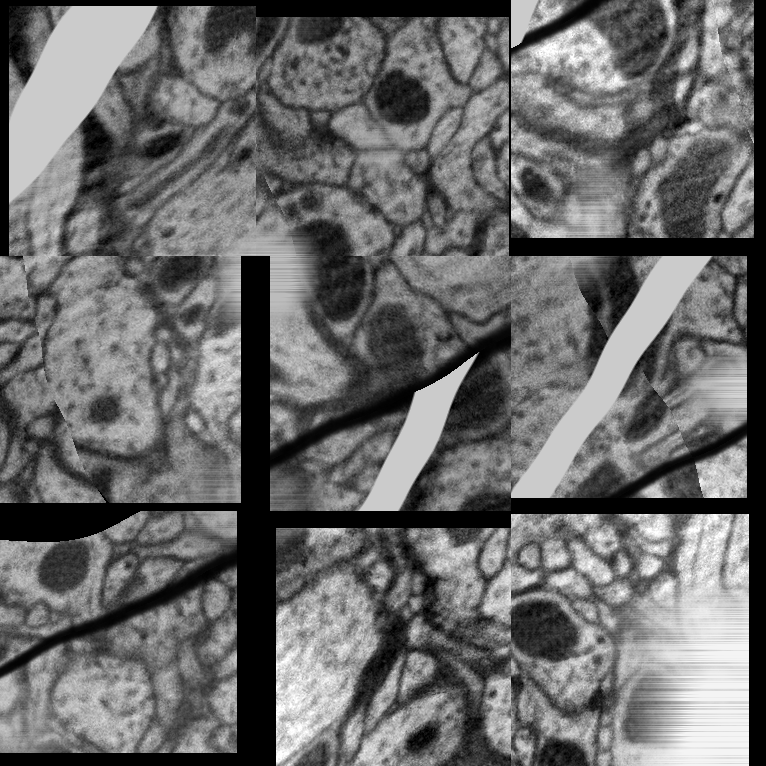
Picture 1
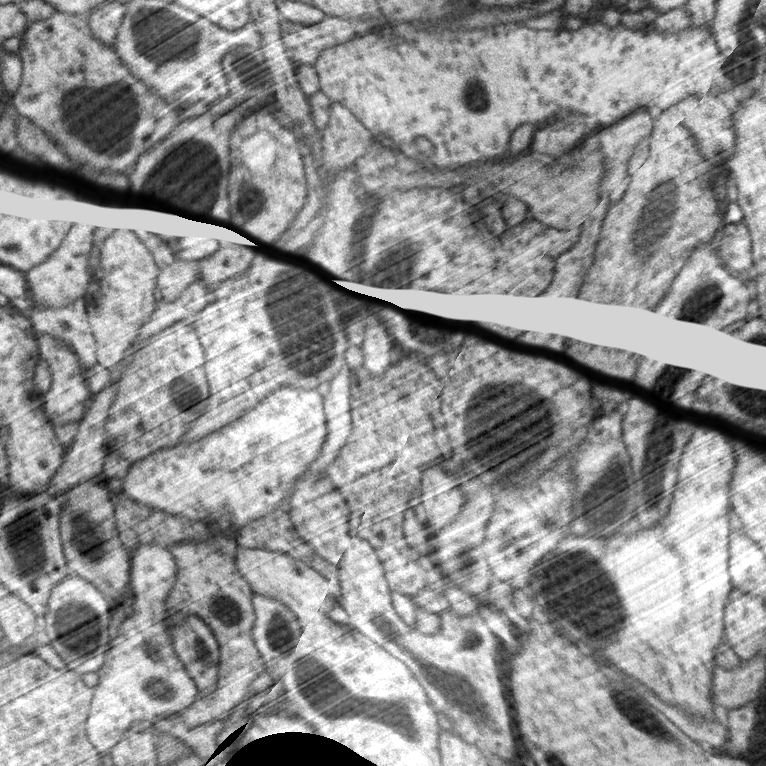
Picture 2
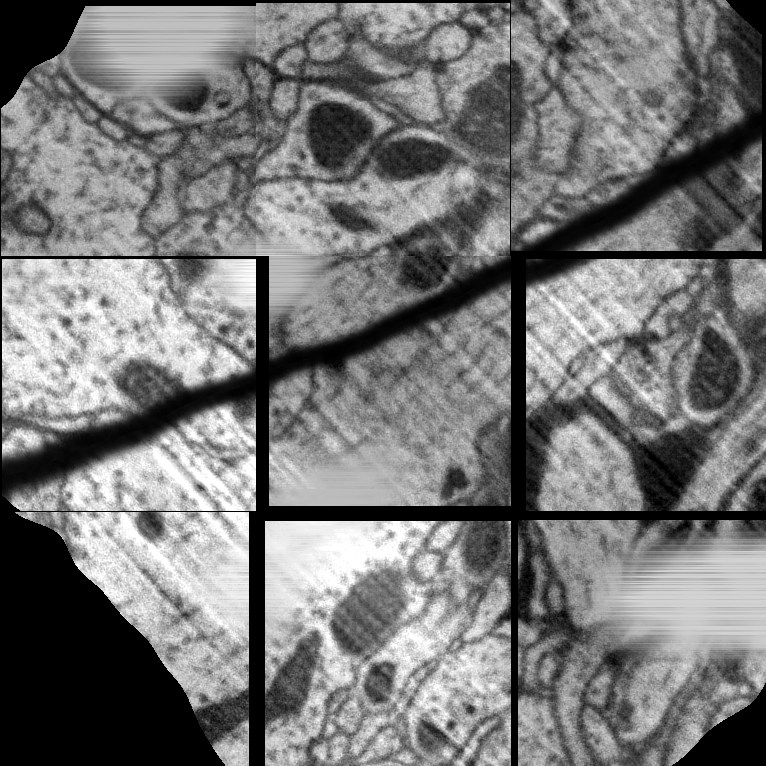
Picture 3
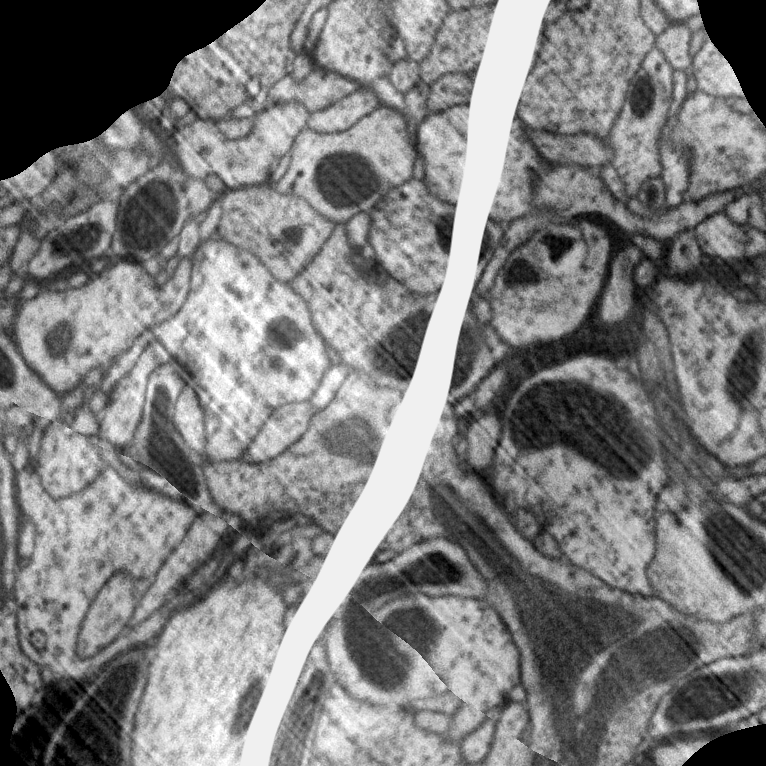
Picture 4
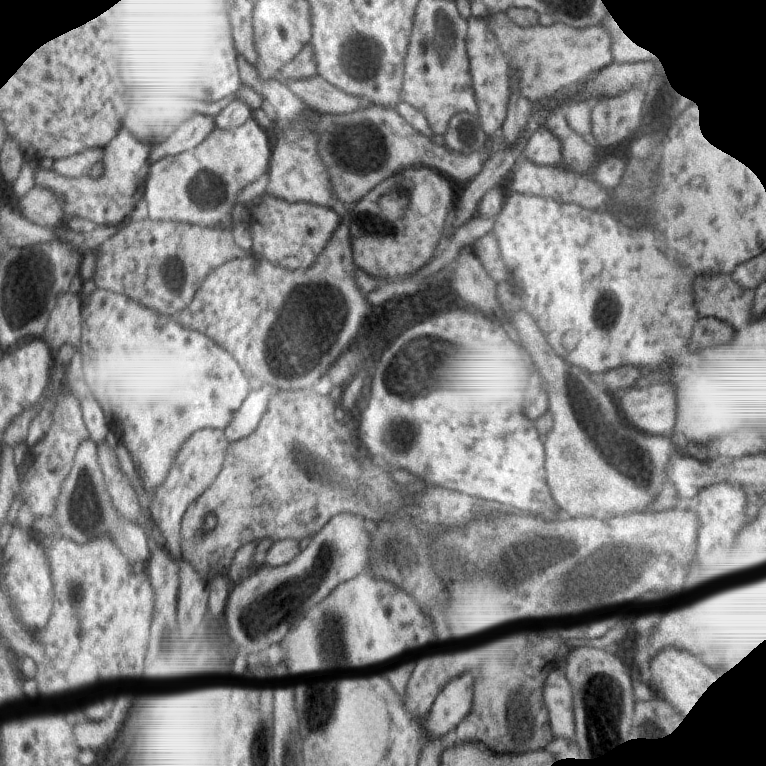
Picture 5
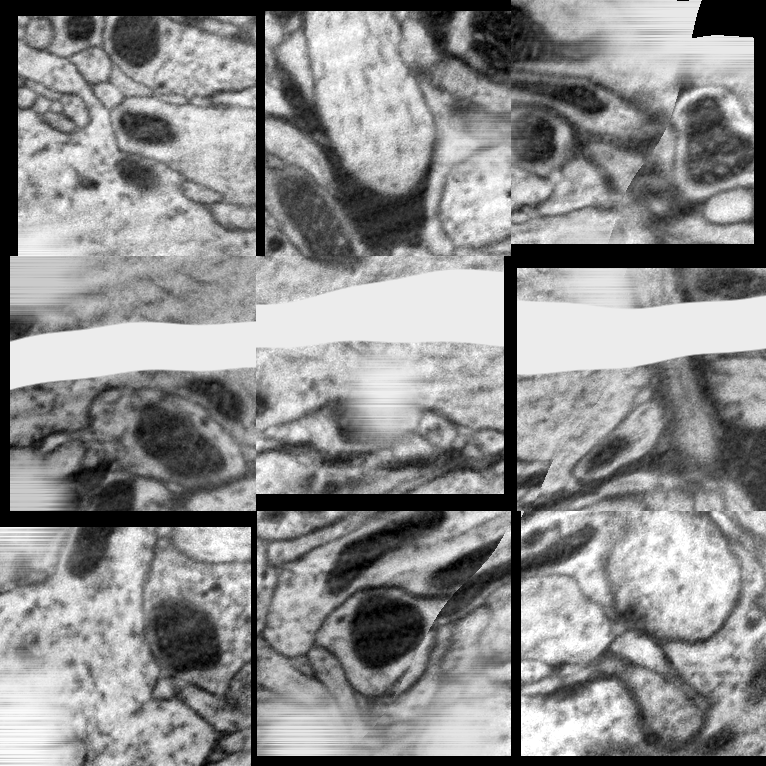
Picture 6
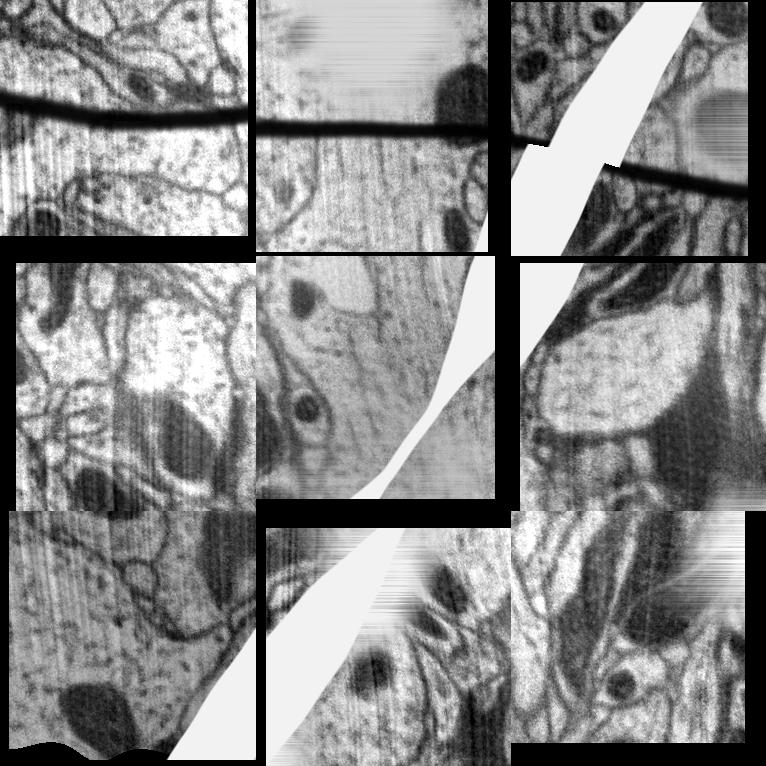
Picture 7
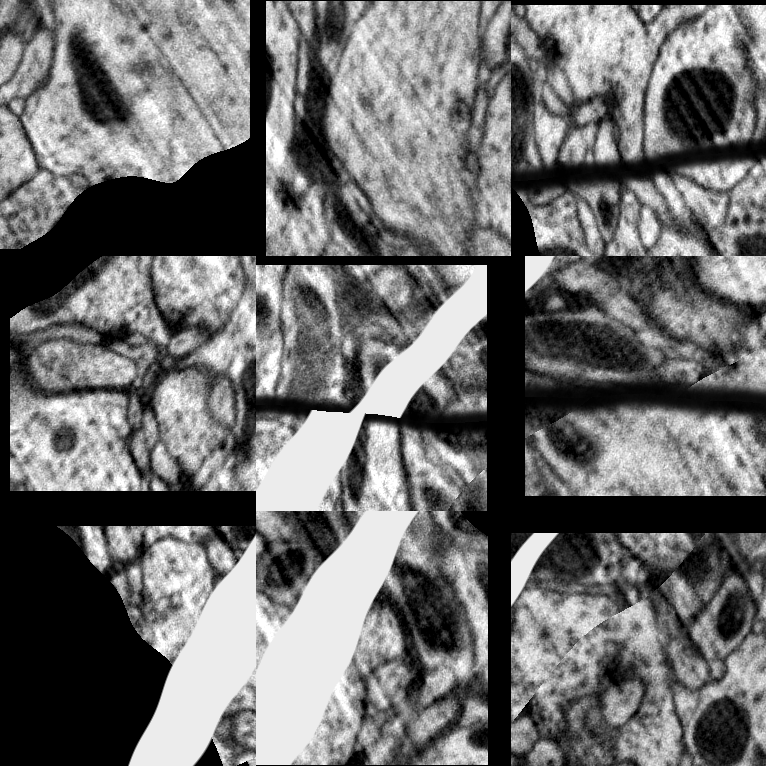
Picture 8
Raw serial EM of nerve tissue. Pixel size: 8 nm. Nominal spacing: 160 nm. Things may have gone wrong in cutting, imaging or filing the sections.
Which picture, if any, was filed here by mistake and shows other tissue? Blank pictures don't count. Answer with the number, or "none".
none

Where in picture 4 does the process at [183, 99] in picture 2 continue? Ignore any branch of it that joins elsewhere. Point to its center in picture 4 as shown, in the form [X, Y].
[633, 138]

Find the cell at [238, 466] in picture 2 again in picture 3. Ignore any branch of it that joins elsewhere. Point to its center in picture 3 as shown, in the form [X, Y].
[332, 133]

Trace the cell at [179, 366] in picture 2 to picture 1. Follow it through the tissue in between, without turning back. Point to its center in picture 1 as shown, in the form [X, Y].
[382, 177]

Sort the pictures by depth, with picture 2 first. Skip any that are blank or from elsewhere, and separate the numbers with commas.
2, 5, 4, 1, 8, 6, 3, 7

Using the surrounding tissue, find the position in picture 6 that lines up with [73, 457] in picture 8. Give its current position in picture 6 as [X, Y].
[561, 744]

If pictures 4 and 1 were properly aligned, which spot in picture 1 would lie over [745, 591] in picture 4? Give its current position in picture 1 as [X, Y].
[634, 733]

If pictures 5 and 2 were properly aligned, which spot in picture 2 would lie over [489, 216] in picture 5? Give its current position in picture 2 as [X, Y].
[315, 103]

